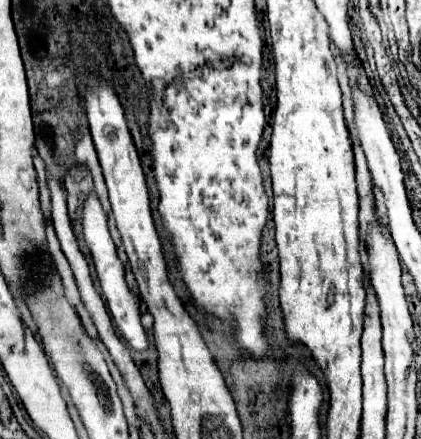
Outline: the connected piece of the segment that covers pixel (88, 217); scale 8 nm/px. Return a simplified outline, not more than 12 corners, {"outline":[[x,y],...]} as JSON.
{"outline":[[95,190],[83,204],[83,238],[121,338],[149,348],[139,298],[127,284]]}

